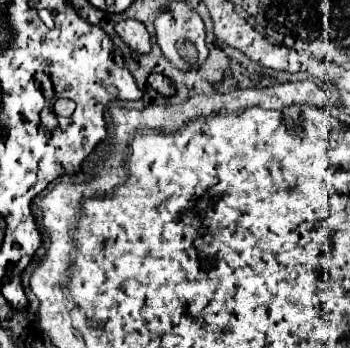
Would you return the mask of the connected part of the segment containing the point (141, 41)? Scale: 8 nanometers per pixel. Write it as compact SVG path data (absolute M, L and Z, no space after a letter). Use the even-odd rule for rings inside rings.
M120 20L114 26L114 30L130 50L134 50L138 54L148 54L150 52L150 34L148 34L148 30L142 22L138 22L138 20Z

